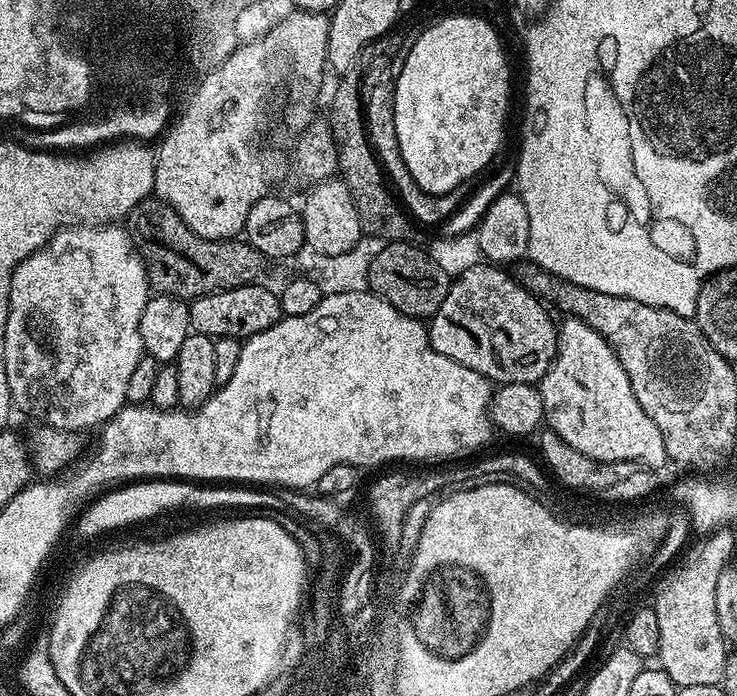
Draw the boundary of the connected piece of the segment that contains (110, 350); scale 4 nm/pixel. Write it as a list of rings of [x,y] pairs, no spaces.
[[[109,222],[107,224],[74,224],[71,226],[65,226],[56,233],[53,234],[51,240],[48,241],[44,247],[39,248],[34,254],[30,254],[26,259],[16,266],[14,274],[12,275],[12,281],[10,282],[10,294],[8,295],[8,317],[6,318],[6,334],[2,337],[2,354],[6,358],[6,382],[8,383],[8,389],[12,395],[12,403],[17,409],[20,408],[28,416],[33,416],[34,419],[40,420],[36,422],[43,422],[50,428],[61,428],[67,432],[79,432],[83,433],[84,428],[93,428],[93,430],[99,429],[111,416],[118,411],[119,408],[123,408],[126,403],[126,385],[130,382],[130,374],[134,371],[134,366],[138,366],[138,362],[146,355],[144,350],[144,343],[142,342],[142,334],[140,333],[140,323],[142,322],[142,310],[146,310],[146,302],[150,295],[150,285],[148,282],[148,271],[144,265],[144,257],[140,255],[137,245],[134,243],[133,237],[120,229],[121,225],[116,222]]]

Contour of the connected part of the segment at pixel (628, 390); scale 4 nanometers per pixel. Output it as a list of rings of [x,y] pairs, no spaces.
[[[573,316],[559,321],[556,333],[556,357],[552,360],[552,365],[546,370],[546,374],[540,379],[538,387],[542,394],[544,419],[547,427],[551,431],[558,433],[567,444],[574,446],[574,450],[578,450],[582,454],[586,454],[590,458],[601,460],[602,462],[639,460],[640,463],[647,464],[653,470],[660,470],[663,464],[667,465],[669,463],[668,455],[666,454],[666,442],[662,442],[662,433],[658,431],[658,426],[654,426],[654,422],[650,422],[650,414],[646,414],[646,410],[642,410],[642,406],[638,406],[638,398],[634,398],[634,390],[630,386],[630,378],[626,378],[626,370],[622,370],[622,362],[618,362],[614,350],[606,342],[606,338],[602,338],[602,334],[598,334],[596,330],[590,326],[586,326],[586,322],[582,322]]]

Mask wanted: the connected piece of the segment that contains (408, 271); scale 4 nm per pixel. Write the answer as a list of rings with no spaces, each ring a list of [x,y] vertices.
[[[410,242],[385,243],[384,248],[378,250],[378,254],[370,262],[368,288],[386,302],[390,302],[390,306],[394,306],[394,310],[398,310],[404,316],[431,318],[438,310],[438,306],[442,306],[442,302],[446,302],[446,294],[450,290],[453,277],[448,276],[446,270],[442,270],[442,266],[438,266],[438,262],[434,262],[425,249],[423,252],[422,249],[416,247],[420,246],[415,246]]]

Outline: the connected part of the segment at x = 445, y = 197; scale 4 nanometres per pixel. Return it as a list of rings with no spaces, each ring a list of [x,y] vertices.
[[[376,52],[370,56],[367,57],[369,60],[364,68],[364,77],[362,75],[359,77],[358,87],[364,128],[368,131],[368,140],[372,143],[373,153],[380,161],[385,177],[390,181],[399,203],[406,209],[409,217],[420,226],[443,225],[444,220],[450,218],[450,214],[454,214],[454,210],[458,210],[458,206],[462,206],[462,202],[468,197],[469,185],[460,184],[446,194],[431,196],[422,190],[422,186],[418,186],[418,182],[414,182],[414,178],[410,178],[410,170],[406,170],[406,162],[398,146],[398,134],[394,130],[394,90],[398,82],[402,56],[396,52]]]

